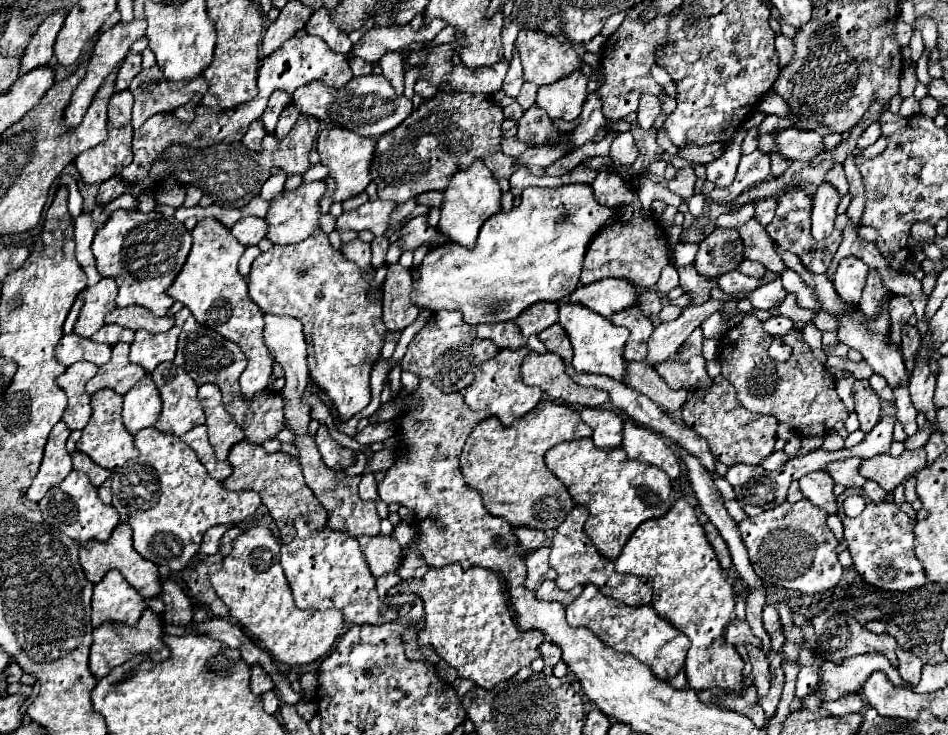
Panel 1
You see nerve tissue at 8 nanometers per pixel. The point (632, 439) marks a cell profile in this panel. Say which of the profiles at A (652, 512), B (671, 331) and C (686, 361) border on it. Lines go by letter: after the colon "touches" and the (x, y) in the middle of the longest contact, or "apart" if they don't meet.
A: touches (647, 462)
B: apart
C: apart

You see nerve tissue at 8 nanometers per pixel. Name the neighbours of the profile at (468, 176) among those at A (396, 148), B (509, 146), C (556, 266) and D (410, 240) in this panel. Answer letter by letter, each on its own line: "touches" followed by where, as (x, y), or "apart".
A: touches (469, 166)
B: apart
C: touches (477, 234)
D: touches (442, 234)

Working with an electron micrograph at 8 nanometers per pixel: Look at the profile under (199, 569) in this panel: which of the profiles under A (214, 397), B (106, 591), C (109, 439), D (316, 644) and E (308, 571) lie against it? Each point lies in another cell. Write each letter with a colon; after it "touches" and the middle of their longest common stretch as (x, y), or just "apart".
A: apart
B: apart
C: apart
D: touches (214, 589)
E: apart

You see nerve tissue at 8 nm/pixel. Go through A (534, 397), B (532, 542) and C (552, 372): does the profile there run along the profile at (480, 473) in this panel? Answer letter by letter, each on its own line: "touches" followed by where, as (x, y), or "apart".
A: touches (517, 418)
B: touches (531, 527)
C: touches (557, 400)

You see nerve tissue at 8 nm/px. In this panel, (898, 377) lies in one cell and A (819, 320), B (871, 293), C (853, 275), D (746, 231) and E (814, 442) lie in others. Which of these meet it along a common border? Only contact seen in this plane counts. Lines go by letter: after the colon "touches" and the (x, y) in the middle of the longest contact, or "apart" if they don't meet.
A: touches (833, 317)
B: touches (877, 309)
C: touches (839, 296)
D: touches (779, 256)
E: apart

